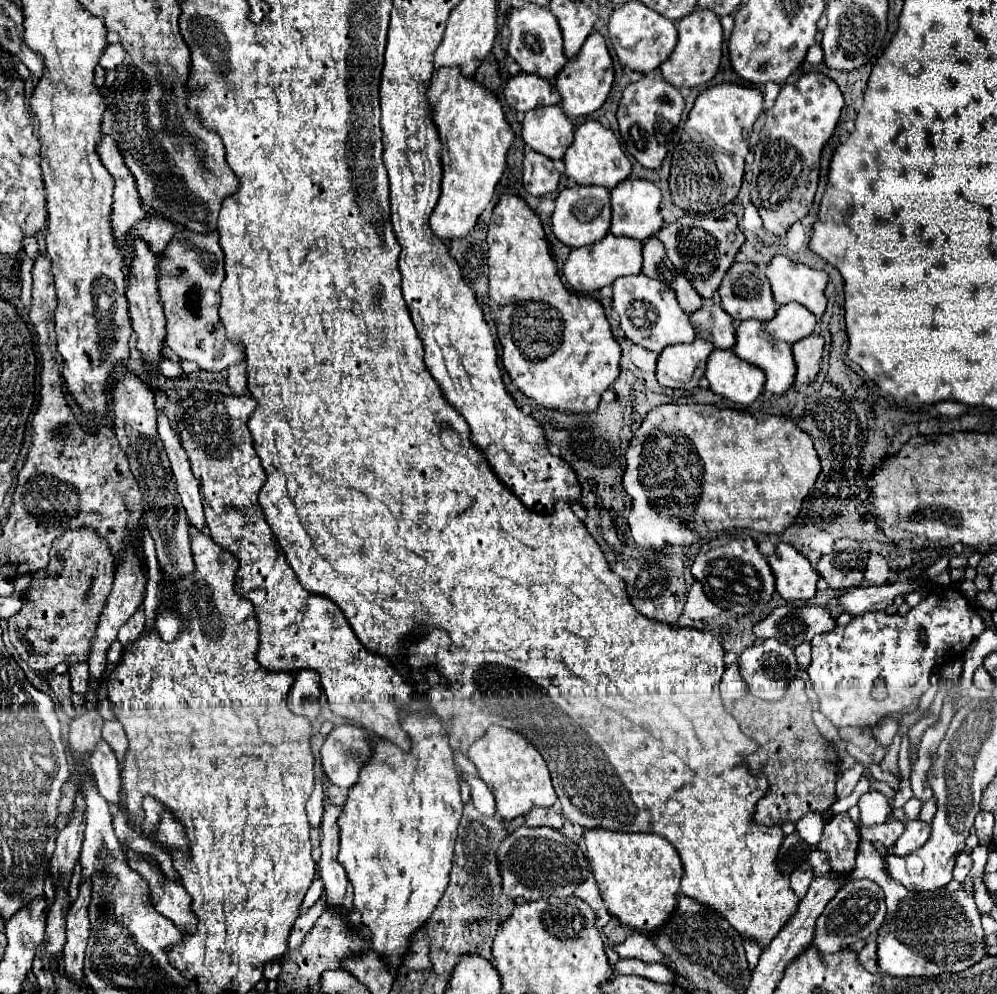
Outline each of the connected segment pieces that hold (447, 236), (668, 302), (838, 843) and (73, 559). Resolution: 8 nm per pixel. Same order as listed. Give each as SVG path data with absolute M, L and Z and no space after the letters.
M441 68L441 72L433 74L427 92L427 106L429 118L435 124L443 146L441 196L431 212L429 226L435 238L451 242L467 236L491 202L495 186L505 170L507 150L513 144L513 132L495 94L479 86L475 80L463 80L457 68Z
M635 274L613 282L613 310L619 314L619 326L631 342L641 344L643 348L653 350L657 354L669 344L695 340L693 326L689 324L687 314L679 308L675 292L645 274Z
M847 814L831 816L831 822L825 824L821 840L817 844L817 848L829 856L831 870L835 870L835 872L849 872L853 868L857 846L859 846L859 830L857 830L857 826L851 822L851 818Z
M87 528L69 530L53 542L49 568L33 574L31 588L23 594L23 608L9 618L11 644L33 672L45 674L61 662L75 666L89 660L113 576L109 546Z

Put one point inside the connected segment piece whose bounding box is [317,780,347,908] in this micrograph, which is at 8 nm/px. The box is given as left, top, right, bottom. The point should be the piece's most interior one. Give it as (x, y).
(333, 875)

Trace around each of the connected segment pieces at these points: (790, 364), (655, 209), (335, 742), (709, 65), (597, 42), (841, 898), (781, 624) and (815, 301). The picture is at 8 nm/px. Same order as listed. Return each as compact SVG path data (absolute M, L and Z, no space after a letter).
M743 320L739 326L737 326L737 332L735 332L735 346L733 346L733 352L749 362L749 364L755 364L757 368L761 368L765 372L765 390L779 396L783 394L785 390L789 390L789 386L793 384L795 380L795 362L793 362L793 354L791 354L791 344L787 342L781 342L781 340L773 340L761 322L757 320Z
M627 178L619 182L611 190L611 228L609 232L615 236L629 236L635 240L645 240L647 236L653 236L663 226L663 220L659 216L659 202L661 202L661 192L653 182L641 180L641 178Z
M351 724L337 726L321 748L321 764L331 784L339 788L351 788L357 782L361 766L371 754L371 742L367 734Z
M695 10L677 22L677 32L679 32L677 46L673 48L671 56L659 66L663 80L673 84L675 88L681 88L681 86L693 88L709 82L715 76L721 60L723 30L721 30L719 18L711 10Z
M593 32L585 40L579 54L561 68L561 72L557 74L557 80L555 80L555 88L561 94L561 108L567 118L587 116L587 114L599 110L601 104L607 100L611 84L613 84L613 62L611 62L609 50L605 46L605 40L599 32Z
M873 880L849 882L829 900L825 910L817 918L813 946L821 954L835 954L841 948L855 944L857 940L867 940L869 936L873 936L873 932L877 932L877 928L881 926L881 920L885 920L885 896L881 892L881 886L877 886Z
M777 606L765 620L753 626L759 640L777 638L791 648L801 642L811 642L813 636L829 632L835 620L821 606Z
M775 256L767 266L767 278L773 290L775 302L799 302L817 318L823 316L827 298L825 298L825 284L829 280L827 272L813 270L805 264L793 262L787 256Z

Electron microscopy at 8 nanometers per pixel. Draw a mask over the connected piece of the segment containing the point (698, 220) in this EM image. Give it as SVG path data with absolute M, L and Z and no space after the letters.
M727 212L723 218L713 216L697 216L697 214L685 214L677 222L663 226L657 232L657 238L665 244L667 256L673 262L673 266L693 284L693 288L699 292L701 298L709 300L713 292L719 288L727 268L735 262L735 254L743 244L743 234L737 228L735 214Z

